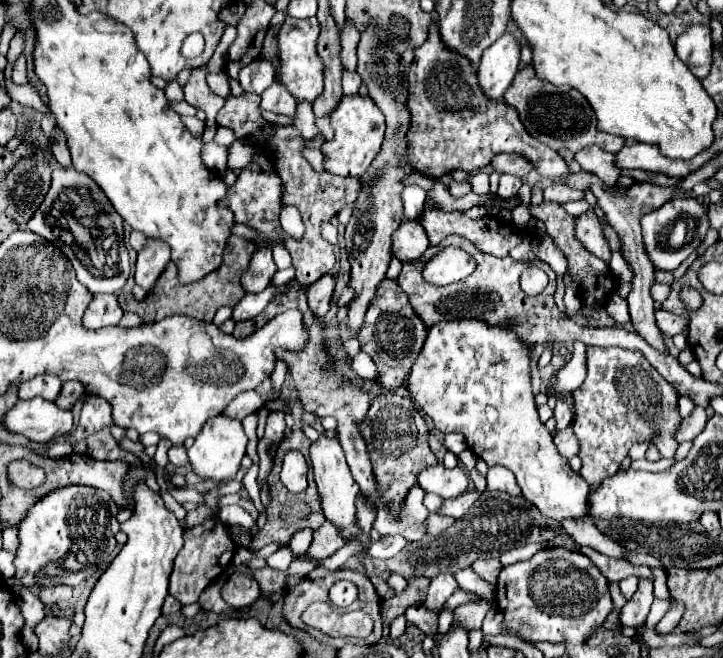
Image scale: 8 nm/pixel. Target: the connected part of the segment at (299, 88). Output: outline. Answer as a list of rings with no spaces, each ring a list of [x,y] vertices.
[[[316,16],[306,20],[286,18],[278,32],[278,70],[276,78],[288,88],[288,92],[300,102],[314,102],[324,90],[324,70],[322,60],[316,54],[316,38],[320,34],[320,22]]]

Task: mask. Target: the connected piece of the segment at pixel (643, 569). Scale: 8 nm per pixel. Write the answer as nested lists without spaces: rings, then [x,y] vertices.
[[[592,550],[592,562],[598,566],[598,570],[610,580],[610,582],[620,582],[628,576],[636,576],[638,578],[647,578],[653,581],[654,576],[651,568],[646,565],[634,565],[628,560],[616,560],[610,556],[604,556],[596,550]]]

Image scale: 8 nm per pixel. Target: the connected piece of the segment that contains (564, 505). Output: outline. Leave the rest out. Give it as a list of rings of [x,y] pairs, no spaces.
[[[484,320],[432,324],[406,388],[440,432],[464,434],[468,448],[488,466],[508,468],[540,512],[554,520],[586,518],[590,488],[560,456],[538,416],[530,382],[530,348],[516,338],[512,326],[492,326]]]

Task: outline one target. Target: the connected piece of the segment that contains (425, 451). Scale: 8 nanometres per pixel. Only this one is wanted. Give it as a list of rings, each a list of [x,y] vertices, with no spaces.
[[[386,394],[374,398],[368,420],[362,424],[362,436],[368,440],[366,444],[372,458],[374,476],[384,496],[382,502],[390,502],[392,512],[398,514],[404,494],[408,492],[410,486],[416,484],[416,474],[422,468],[436,464],[436,456],[428,446],[428,426],[420,412],[414,410],[414,404],[396,394]]]

